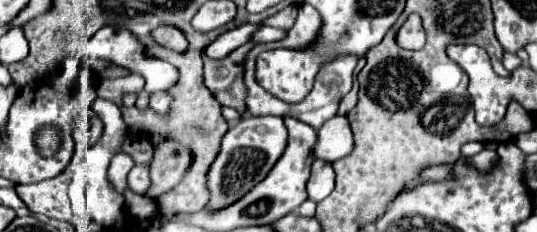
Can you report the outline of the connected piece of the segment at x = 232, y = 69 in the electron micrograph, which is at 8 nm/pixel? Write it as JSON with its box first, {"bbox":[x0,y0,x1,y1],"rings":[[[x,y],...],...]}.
{"bbox":[203,42,255,116],"rings":[[[247,42],[233,50],[223,60],[211,60],[203,54],[205,62],[205,86],[211,90],[215,100],[223,106],[233,106],[241,116],[247,112],[245,96],[247,88],[243,84],[243,62],[247,52],[255,42]]]}

